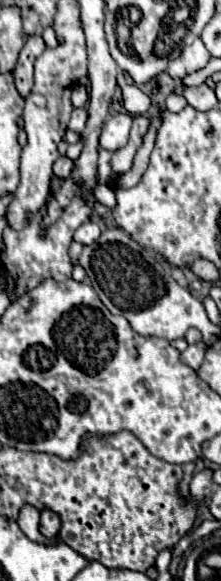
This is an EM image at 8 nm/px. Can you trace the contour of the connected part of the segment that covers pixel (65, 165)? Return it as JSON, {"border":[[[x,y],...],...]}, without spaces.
{"border":[[[61,156],[61,158],[53,164],[53,174],[55,174],[57,178],[67,178],[67,176],[71,174],[71,170],[73,170],[73,160],[69,160],[67,156]]]}

